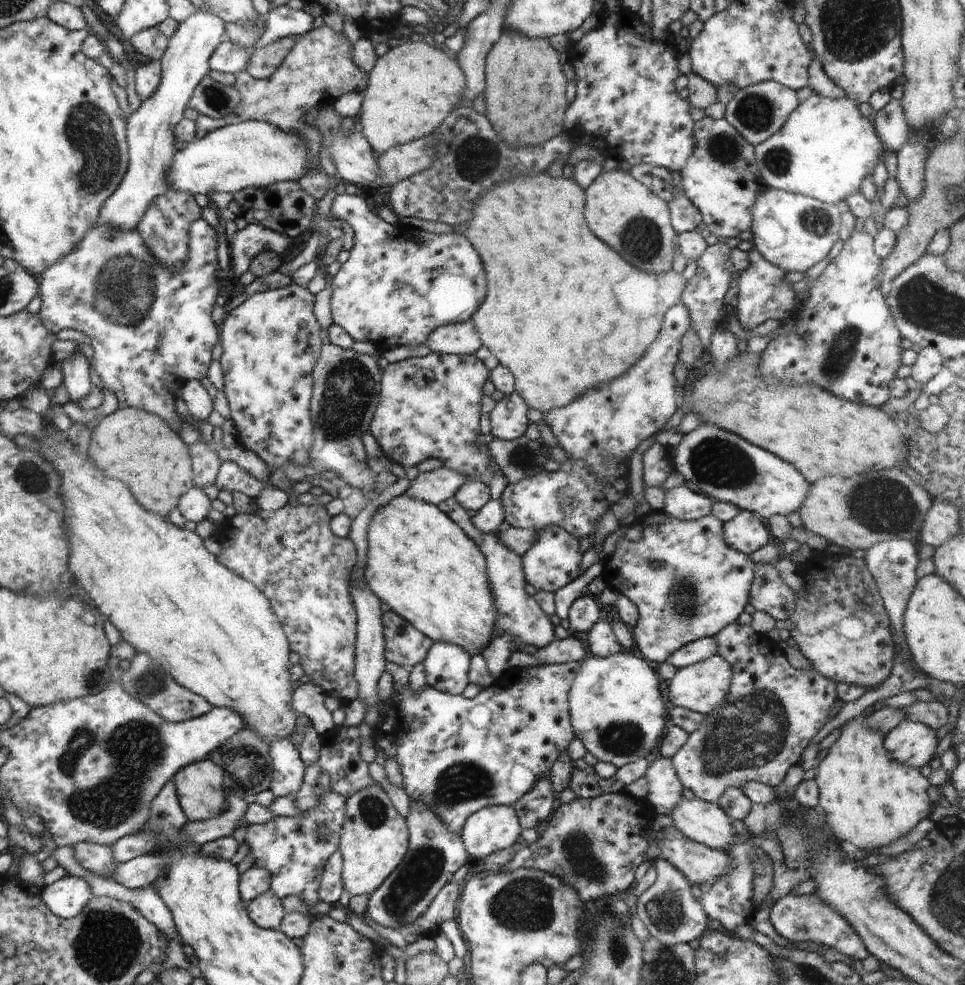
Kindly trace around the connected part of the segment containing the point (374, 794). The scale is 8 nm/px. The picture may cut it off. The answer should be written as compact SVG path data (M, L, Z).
M373 783L346 798L338 851L342 856L343 888L353 896L373 894L402 862L408 852L408 828L386 792Z

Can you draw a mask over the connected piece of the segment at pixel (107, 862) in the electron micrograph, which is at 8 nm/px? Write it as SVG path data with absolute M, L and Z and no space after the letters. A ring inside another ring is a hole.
M80 842L73 848L76 860L84 869L103 878L112 879L114 868L118 868L118 862L114 858L111 846Z

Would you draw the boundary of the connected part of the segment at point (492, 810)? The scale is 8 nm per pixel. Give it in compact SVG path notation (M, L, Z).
M486 806L466 818L460 835L471 862L475 863L512 847L521 836L521 827L513 806Z

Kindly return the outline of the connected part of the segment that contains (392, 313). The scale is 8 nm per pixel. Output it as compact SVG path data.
M350 194L331 195L334 199L332 202L332 215L340 221L346 221L354 232L354 244L350 250L350 256L338 270L338 274L332 277L332 296L331 296L331 316L333 324L340 326L353 341L361 342L378 342L378 340L386 340L388 344L403 345L419 345L425 344L428 336L440 326L445 326L451 323L466 322L474 315L478 306L482 304L482 300L486 297L486 272L478 252L472 247L464 235L456 233L433 234L432 232L425 232L418 228L412 228L406 225L388 224L378 215L373 214L365 202L364 196L358 194L351 196Z

